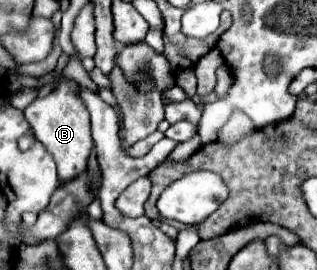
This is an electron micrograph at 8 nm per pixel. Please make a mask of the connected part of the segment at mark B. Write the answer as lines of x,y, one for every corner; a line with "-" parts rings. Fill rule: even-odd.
60,78
58,84
46,96
36,98
26,110
26,120
32,126
36,140
40,140
46,150
54,156
58,166
60,182
68,182
80,176
86,170
86,162
92,150
92,136
90,136
90,114
86,104
80,98
80,84
70,78

